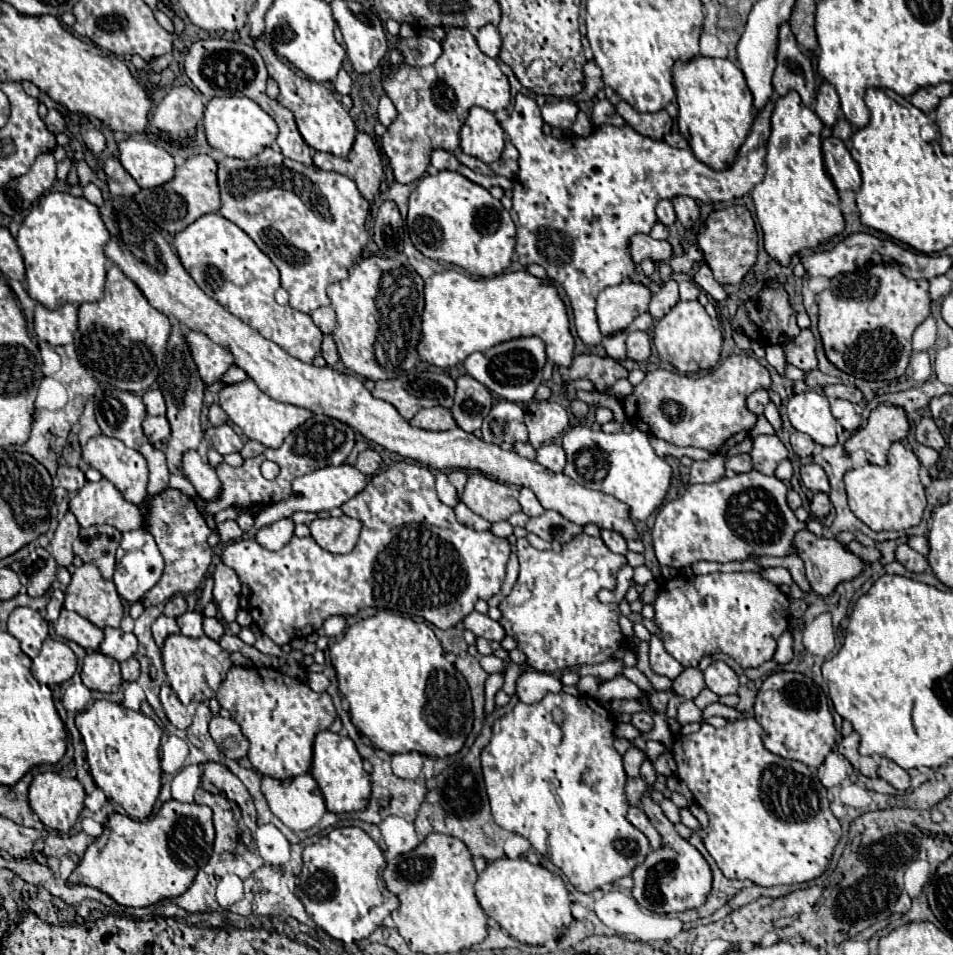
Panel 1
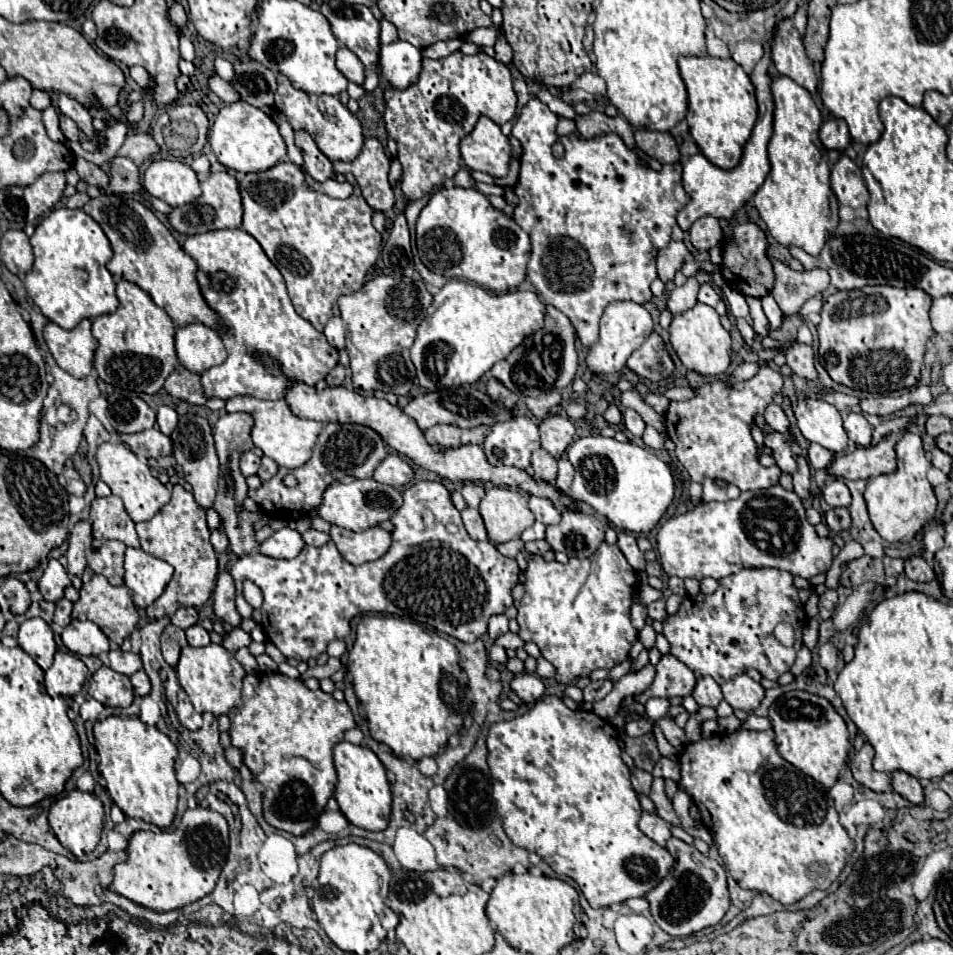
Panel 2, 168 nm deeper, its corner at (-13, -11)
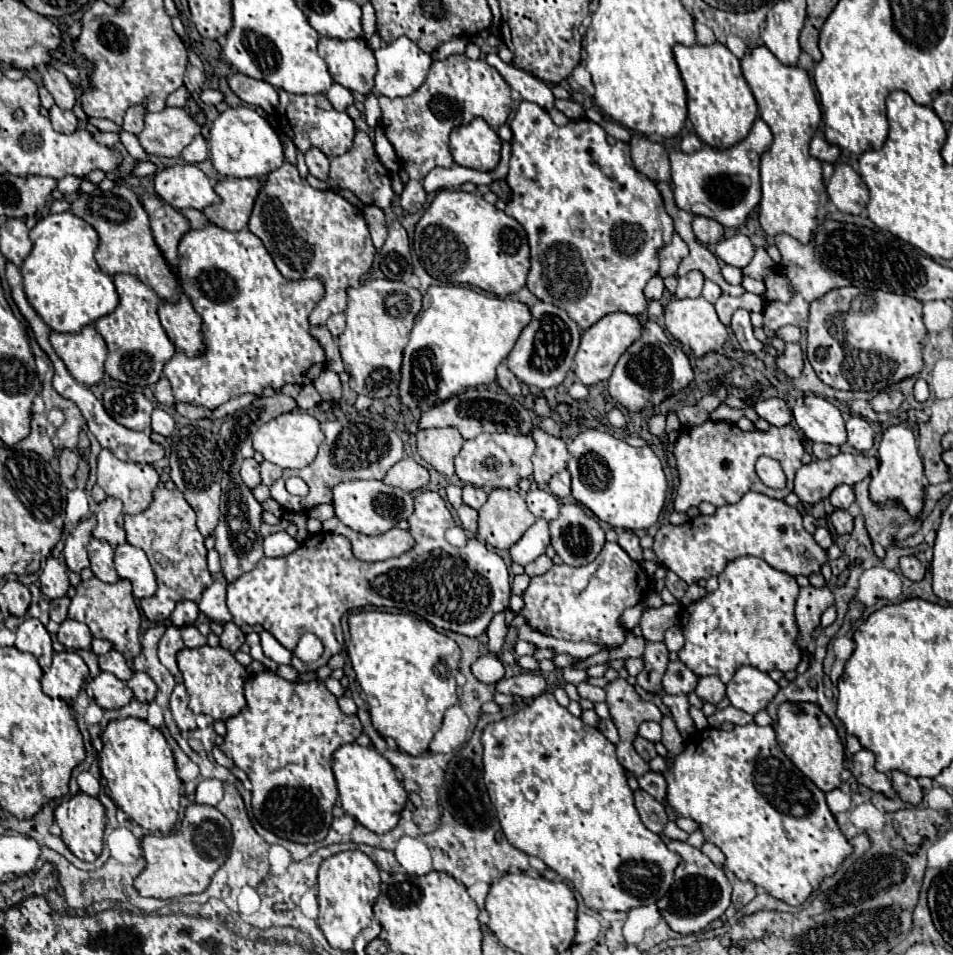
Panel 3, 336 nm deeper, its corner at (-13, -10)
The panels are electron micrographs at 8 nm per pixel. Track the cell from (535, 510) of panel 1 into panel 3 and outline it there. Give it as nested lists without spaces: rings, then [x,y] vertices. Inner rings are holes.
[[[532,487],[528,493],[526,493],[526,503],[528,503],[528,509],[538,517],[538,519],[546,519],[546,521],[554,521],[558,519],[558,511],[560,511],[560,503],[558,499],[550,493],[550,491],[544,491],[540,487]]]

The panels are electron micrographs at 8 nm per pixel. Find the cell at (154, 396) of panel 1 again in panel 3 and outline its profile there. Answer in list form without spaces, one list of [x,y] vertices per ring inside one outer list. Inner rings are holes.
[[[156,407],[152,413],[152,431],[168,437],[174,431],[174,419],[162,407]]]

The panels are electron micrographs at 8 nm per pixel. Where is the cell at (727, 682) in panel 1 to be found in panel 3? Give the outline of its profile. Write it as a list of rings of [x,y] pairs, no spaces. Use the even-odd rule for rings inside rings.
[[[740,667],[726,685],[726,697],[736,709],[750,715],[762,711],[778,693],[778,683],[754,667]]]

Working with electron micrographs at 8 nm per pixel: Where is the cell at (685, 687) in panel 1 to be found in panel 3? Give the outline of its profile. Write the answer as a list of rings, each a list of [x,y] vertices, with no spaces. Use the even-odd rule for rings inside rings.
[[[700,677],[698,687],[696,687],[696,695],[704,701],[704,703],[720,703],[726,695],[726,685],[718,679],[718,677]]]

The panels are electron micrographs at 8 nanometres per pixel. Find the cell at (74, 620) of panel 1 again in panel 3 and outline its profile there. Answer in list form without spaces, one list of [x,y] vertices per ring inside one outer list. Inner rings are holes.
[[[66,619],[58,629],[58,641],[66,649],[92,649],[92,633],[84,623]]]

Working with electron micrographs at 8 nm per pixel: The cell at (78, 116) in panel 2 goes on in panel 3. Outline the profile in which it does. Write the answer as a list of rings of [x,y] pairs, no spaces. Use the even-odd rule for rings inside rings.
[[[42,67],[42,77],[44,77],[44,87],[50,91],[50,95],[54,97],[56,105],[62,109],[74,109],[76,105],[76,91],[70,85],[70,81],[66,79],[66,75],[58,69],[50,67]]]

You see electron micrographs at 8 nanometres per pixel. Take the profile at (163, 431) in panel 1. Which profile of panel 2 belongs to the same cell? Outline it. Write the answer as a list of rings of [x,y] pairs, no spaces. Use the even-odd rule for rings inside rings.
[[[148,428],[136,434],[120,434],[116,432],[116,436],[120,438],[120,442],[128,444],[128,448],[138,456],[168,456],[172,454],[172,440],[170,436],[162,434],[158,428]]]

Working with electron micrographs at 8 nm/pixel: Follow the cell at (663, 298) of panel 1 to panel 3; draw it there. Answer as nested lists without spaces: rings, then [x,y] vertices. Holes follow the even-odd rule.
[[[690,271],[684,277],[678,277],[678,289],[674,293],[674,299],[694,299],[700,297],[702,293],[702,285],[704,285],[704,277],[700,271]]]

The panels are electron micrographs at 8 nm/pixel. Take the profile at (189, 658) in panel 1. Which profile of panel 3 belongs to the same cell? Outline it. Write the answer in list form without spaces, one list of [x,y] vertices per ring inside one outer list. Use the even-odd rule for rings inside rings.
[[[196,647],[196,649],[182,649],[178,653],[178,667],[184,677],[184,685],[190,697],[190,709],[194,713],[210,715],[212,719],[226,721],[232,715],[238,715],[242,707],[246,705],[244,699],[244,681],[248,679],[246,667],[242,667],[234,655],[224,647]]]

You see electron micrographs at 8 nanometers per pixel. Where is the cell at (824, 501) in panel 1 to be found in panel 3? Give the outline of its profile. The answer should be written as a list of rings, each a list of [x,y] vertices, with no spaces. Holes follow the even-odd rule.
[[[836,509],[832,515],[830,515],[830,523],[832,527],[836,529],[838,535],[844,535],[844,533],[852,533],[852,527],[854,527],[854,519],[848,511],[844,509]]]

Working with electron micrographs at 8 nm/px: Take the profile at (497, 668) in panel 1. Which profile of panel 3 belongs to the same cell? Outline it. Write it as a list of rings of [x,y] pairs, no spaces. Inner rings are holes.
[[[486,655],[472,665],[472,673],[482,683],[498,683],[504,677],[504,665],[496,655]]]

